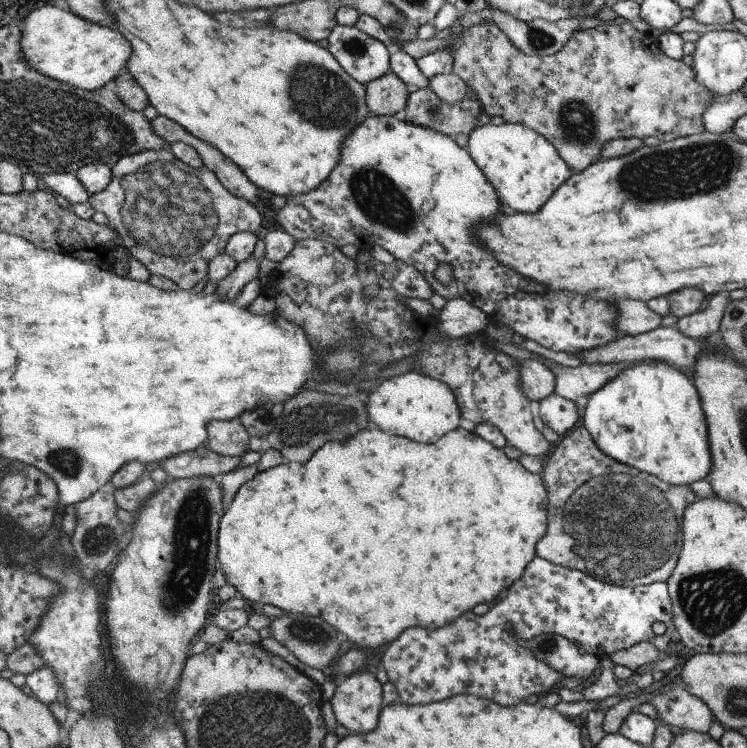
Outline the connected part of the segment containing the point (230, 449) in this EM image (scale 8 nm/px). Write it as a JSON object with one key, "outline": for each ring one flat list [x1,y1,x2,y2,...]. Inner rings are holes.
{"outline":[[238,417,210,422,207,433,206,445,219,455,242,456,248,446,248,432]]}

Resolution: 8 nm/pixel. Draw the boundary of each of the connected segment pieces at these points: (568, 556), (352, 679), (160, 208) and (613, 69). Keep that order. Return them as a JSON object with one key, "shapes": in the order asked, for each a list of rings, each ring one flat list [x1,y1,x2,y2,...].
{"shapes":[[[576,426,545,459,541,474,549,501,548,522,544,536,535,546,538,557,555,565,576,569,603,583,614,586,666,583,673,573,683,545,682,517,684,509,697,499,690,485,671,485,656,476,619,463,604,454,585,426]],[[370,671,357,672,339,681,331,698,337,722,354,732,372,732,382,716,383,685]],[[168,145,164,146,162,149,143,150,142,152,128,155,120,161,115,162,114,166,111,168,111,184,99,193,89,195,88,202,95,211,102,212,102,214,108,217,108,224,120,235,123,246,131,256,136,258,138,262,142,262,151,274,164,276,164,278,168,278,168,280,171,279,179,288,186,288,186,291,190,291,194,288,194,285,198,284,198,282,207,275,207,270,210,268,210,262,214,260,216,256,225,252,232,236,244,231,254,233,256,230,264,230,264,228,262,228,262,214,260,214,260,210,256,208,255,204,229,191,227,187,219,181,219,177,215,174,215,171,208,170,206,166,195,169,189,164,186,164,183,160,176,158]],[[486,21,481,25,474,25,465,28,461,35,453,42,451,48,451,57,453,62,453,73,459,76,476,94,476,99,480,102,481,108,487,112,488,116,501,116,506,123,518,123,525,127,535,130,548,142,555,146,560,158,569,166,573,175,582,172,592,163,596,163,601,158,603,146,614,139,625,139,630,137,638,137,639,139,648,136,656,136,662,141,673,141,680,137,702,134,705,130,703,114,708,110,708,107,713,102,713,94,705,89,696,79,693,70,684,64,681,60,676,60,668,57,661,49,658,43,658,38,650,34,644,34,638,30,632,23,628,21,623,24,603,23,594,28,586,30,578,30,570,40,556,54,548,56,528,56,521,52,513,45,513,42,505,35,505,32,494,22]]]}

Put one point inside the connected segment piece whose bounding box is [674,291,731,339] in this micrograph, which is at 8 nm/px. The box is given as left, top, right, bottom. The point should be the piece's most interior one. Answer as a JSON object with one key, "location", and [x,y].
{"location":[706,322]}

